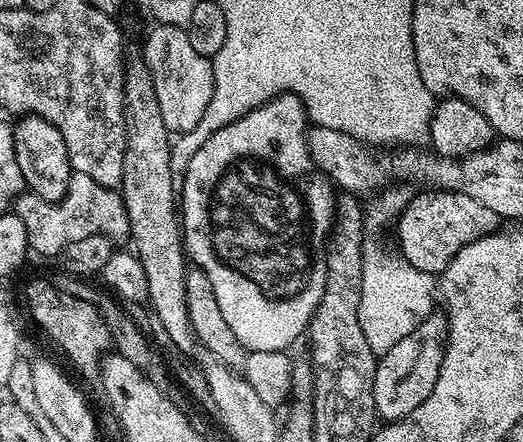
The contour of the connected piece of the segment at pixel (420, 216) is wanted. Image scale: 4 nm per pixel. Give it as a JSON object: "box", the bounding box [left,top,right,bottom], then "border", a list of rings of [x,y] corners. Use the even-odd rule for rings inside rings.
{"box":[396,189,500,276],"border":[[[427,189],[424,194],[418,194],[409,199],[402,213],[396,219],[398,226],[398,246],[397,253],[401,254],[402,259],[412,268],[418,268],[420,272],[428,272],[435,276],[441,275],[443,270],[448,268],[448,264],[460,252],[460,248],[468,248],[476,240],[494,233],[499,229],[500,219],[492,208],[484,208],[480,200],[472,200],[472,196],[461,195],[460,192]]]}

